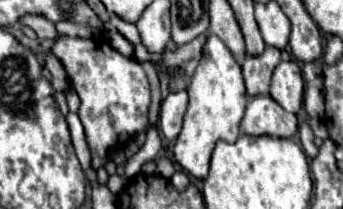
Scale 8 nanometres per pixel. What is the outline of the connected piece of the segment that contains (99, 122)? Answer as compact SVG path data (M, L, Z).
M58 37L52 45L50 53L62 61L68 79L78 93L80 105L80 121L86 131L86 141L92 153L92 167L98 169L106 161L106 151L112 145L130 141L136 133L146 131L148 127L148 107L150 107L150 85L144 69L116 49L112 49L106 41L96 39L72 39Z

